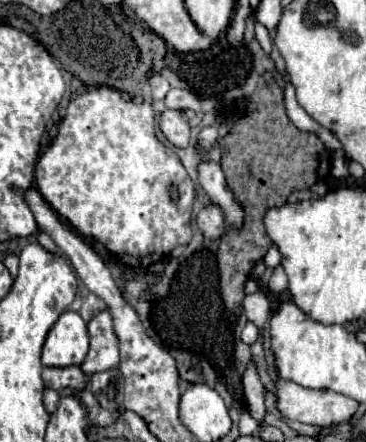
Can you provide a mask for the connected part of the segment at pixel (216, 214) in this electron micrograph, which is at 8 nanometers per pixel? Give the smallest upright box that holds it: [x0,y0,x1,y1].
[196,205,226,239]

